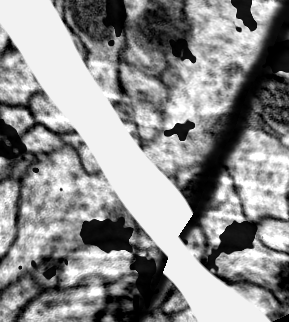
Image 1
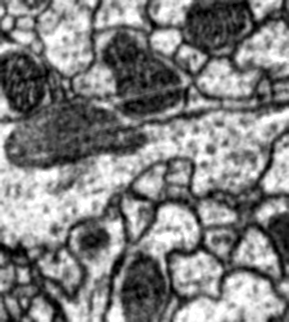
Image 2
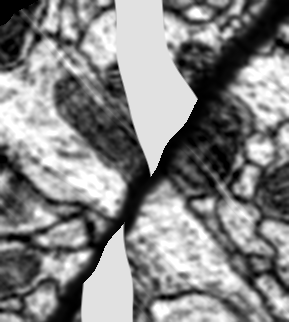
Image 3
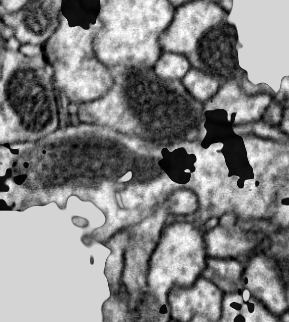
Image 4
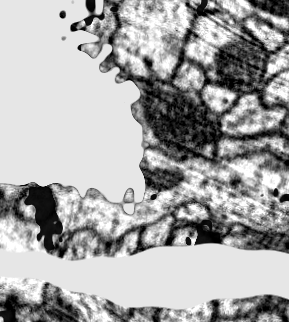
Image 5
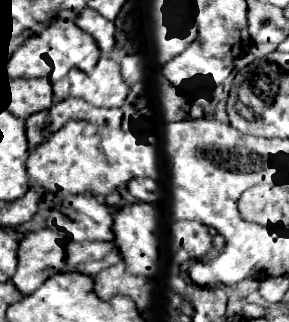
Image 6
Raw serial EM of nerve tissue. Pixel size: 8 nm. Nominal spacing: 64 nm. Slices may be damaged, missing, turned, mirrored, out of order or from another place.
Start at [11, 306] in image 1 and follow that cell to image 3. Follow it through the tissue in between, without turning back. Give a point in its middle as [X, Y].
[282, 305]

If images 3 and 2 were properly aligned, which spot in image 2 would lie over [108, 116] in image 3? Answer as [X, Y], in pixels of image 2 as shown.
[54, 127]

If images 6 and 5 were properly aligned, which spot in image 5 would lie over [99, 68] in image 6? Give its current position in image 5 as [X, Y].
[260, 100]

